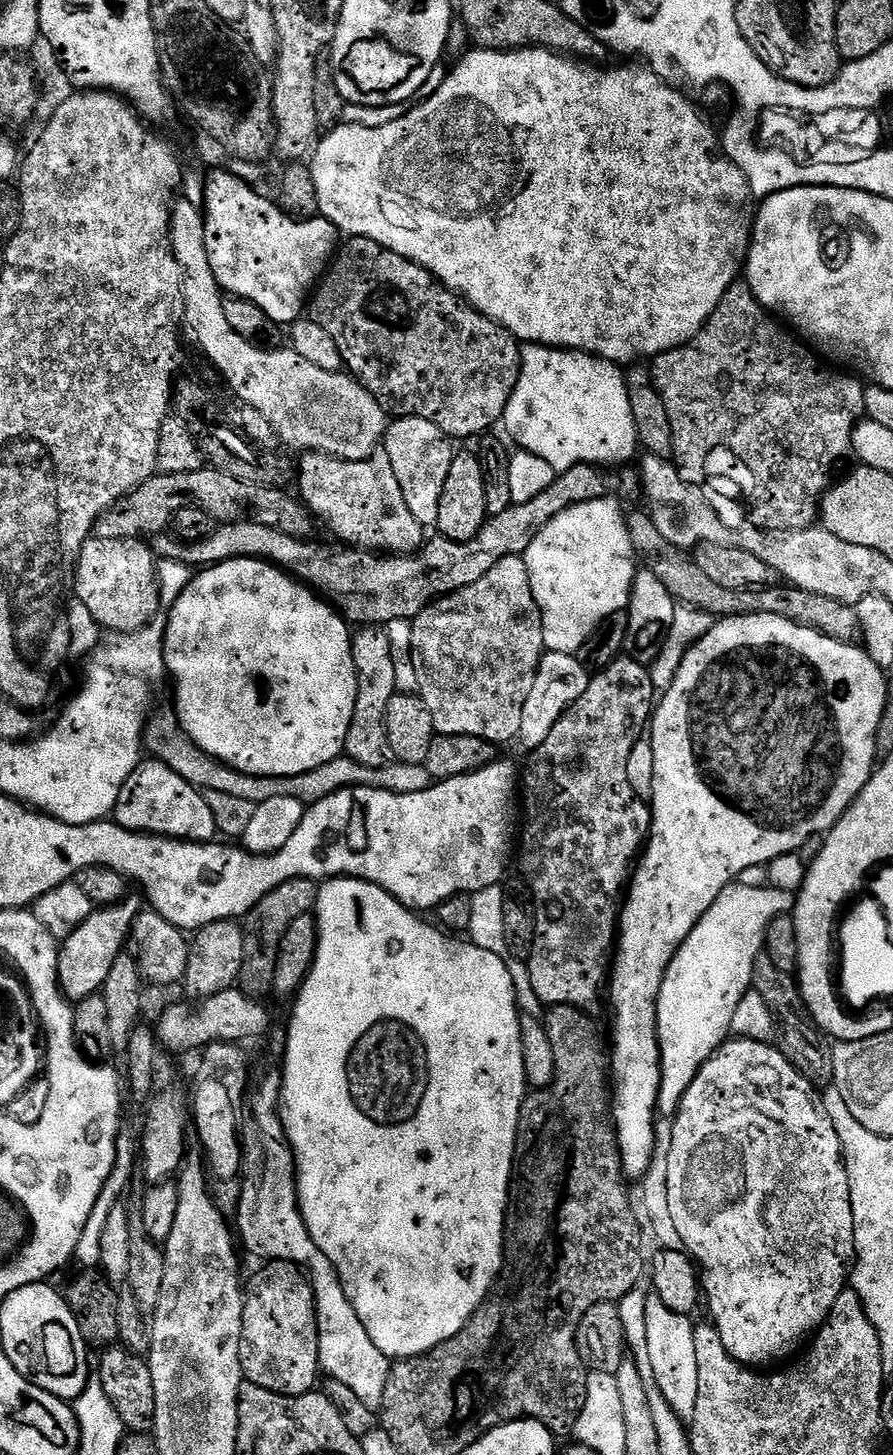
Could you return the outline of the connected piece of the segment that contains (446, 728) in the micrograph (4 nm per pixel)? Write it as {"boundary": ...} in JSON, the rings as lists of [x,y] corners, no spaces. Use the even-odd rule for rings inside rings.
{"boundary":[[[523,556],[502,558],[494,570],[487,572],[478,582],[423,608],[411,621],[412,668],[416,671],[418,694],[426,702],[426,710],[434,718],[439,735],[470,734],[474,738],[489,740],[503,746],[515,741],[522,730],[522,710],[534,678],[538,674],[540,659],[546,651],[542,614],[530,590],[530,574]]]}

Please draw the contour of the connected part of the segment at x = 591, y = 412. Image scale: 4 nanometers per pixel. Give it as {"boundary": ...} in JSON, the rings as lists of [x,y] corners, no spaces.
{"boundary":[[[525,343],[520,350],[520,377],[504,411],[502,428],[512,435],[511,443],[516,443],[517,449],[538,454],[538,458],[550,462],[558,474],[579,464],[620,464],[638,452],[634,414],[630,414],[630,398],[624,377],[621,365],[590,356],[587,352]]]}

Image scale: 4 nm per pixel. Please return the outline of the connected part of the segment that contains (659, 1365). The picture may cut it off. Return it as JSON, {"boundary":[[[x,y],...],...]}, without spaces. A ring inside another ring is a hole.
{"boundary":[[[655,1294],[646,1302],[646,1346],[650,1350],[650,1366],[654,1370],[654,1384],[677,1417],[688,1422],[698,1403],[698,1358],[694,1354],[694,1324],[689,1317],[674,1314]]]}

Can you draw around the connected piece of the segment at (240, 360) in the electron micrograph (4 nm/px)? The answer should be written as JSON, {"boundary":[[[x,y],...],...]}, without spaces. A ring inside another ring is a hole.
{"boundary":[[[186,198],[175,201],[172,209],[172,249],[178,266],[184,271],[184,324],[192,331],[198,347],[204,356],[220,371],[228,388],[240,399],[241,405],[254,406],[260,414],[265,415],[270,426],[274,426],[279,443],[289,444],[304,452],[325,452],[339,460],[368,460],[372,453],[381,447],[384,431],[388,429],[390,417],[384,411],[380,401],[375,400],[355,376],[347,371],[331,372],[306,362],[302,354],[293,352],[291,347],[281,346],[274,349],[259,348],[257,344],[246,342],[242,334],[236,333],[226,319],[224,309],[225,297],[214,270],[210,267],[210,254],[206,254],[206,226],[201,205]]]}

